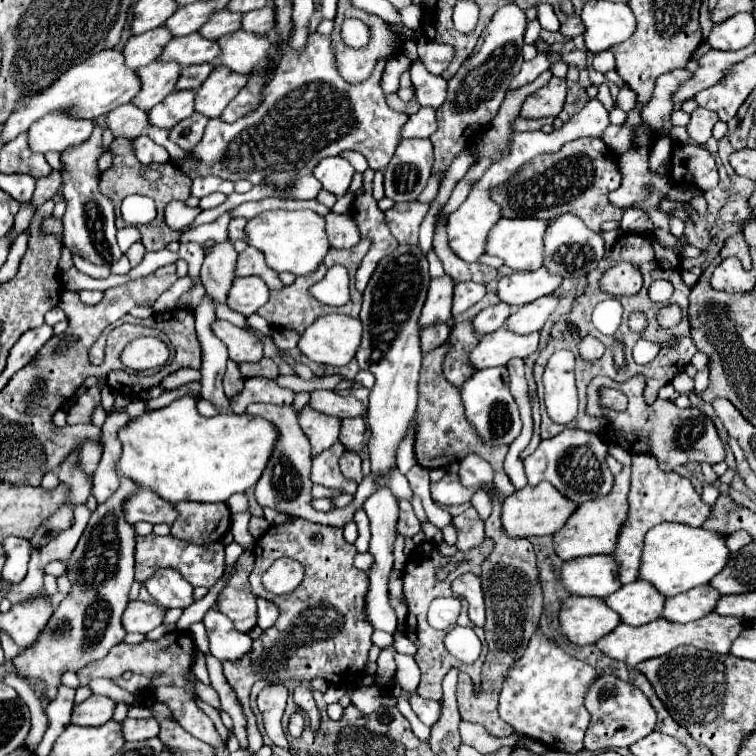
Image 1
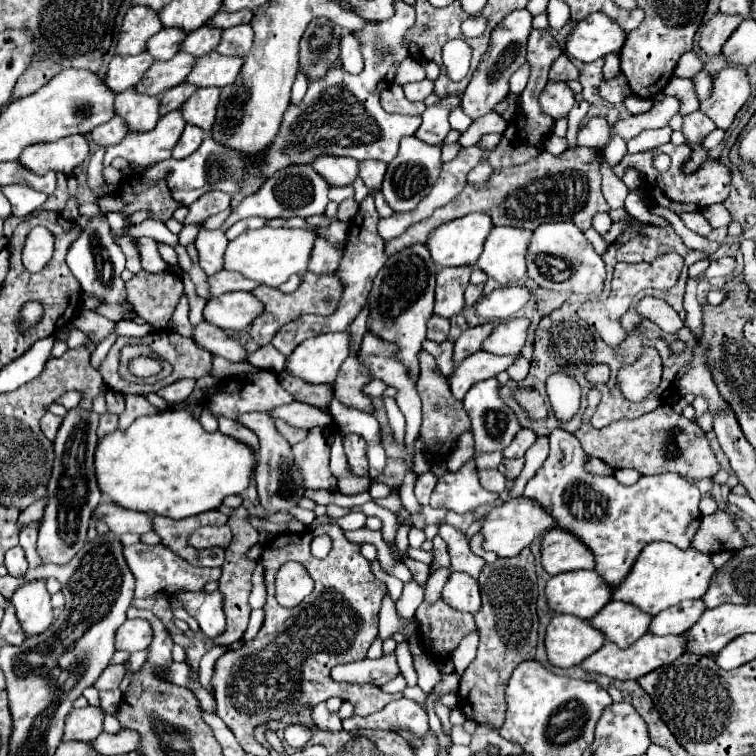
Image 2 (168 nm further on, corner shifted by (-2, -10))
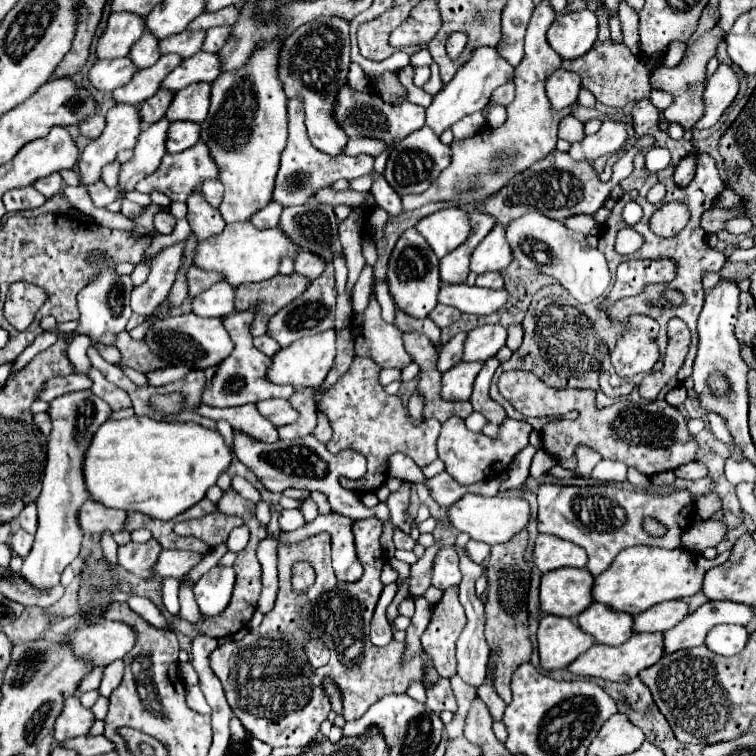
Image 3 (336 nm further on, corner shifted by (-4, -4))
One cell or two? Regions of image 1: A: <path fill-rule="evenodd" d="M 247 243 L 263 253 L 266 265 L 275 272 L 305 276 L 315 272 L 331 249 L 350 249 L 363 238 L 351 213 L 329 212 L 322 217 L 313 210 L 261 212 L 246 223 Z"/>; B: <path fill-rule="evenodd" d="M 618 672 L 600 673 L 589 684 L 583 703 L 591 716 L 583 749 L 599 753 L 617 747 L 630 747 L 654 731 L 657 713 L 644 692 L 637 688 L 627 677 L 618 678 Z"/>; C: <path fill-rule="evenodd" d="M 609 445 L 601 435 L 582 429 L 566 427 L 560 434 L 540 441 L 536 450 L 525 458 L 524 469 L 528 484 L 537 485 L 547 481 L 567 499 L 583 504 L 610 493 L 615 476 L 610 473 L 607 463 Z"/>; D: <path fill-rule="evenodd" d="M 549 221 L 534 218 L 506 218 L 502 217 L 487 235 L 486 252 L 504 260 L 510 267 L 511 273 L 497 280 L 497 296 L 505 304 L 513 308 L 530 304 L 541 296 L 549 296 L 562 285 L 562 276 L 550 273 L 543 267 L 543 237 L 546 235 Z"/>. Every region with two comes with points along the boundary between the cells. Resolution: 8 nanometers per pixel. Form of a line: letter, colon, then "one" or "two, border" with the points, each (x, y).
A: two, border (325, 217), (325, 232), (331, 248)
B: one
C: one
D: two, border (543, 267), (533, 270), (511, 270)

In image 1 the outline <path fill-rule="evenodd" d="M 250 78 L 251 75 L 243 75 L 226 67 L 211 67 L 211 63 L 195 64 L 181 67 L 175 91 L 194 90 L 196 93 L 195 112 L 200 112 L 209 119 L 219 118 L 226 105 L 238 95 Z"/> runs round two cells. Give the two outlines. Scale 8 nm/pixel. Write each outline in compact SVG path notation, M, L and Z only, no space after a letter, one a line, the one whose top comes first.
M211 63L195 64L192 66L181 67L180 77L175 85L175 91L179 90L198 90L205 80L214 71Z
M214 67L214 71L195 91L195 112L209 119L219 118L226 105L246 86L251 75L243 75L226 67Z

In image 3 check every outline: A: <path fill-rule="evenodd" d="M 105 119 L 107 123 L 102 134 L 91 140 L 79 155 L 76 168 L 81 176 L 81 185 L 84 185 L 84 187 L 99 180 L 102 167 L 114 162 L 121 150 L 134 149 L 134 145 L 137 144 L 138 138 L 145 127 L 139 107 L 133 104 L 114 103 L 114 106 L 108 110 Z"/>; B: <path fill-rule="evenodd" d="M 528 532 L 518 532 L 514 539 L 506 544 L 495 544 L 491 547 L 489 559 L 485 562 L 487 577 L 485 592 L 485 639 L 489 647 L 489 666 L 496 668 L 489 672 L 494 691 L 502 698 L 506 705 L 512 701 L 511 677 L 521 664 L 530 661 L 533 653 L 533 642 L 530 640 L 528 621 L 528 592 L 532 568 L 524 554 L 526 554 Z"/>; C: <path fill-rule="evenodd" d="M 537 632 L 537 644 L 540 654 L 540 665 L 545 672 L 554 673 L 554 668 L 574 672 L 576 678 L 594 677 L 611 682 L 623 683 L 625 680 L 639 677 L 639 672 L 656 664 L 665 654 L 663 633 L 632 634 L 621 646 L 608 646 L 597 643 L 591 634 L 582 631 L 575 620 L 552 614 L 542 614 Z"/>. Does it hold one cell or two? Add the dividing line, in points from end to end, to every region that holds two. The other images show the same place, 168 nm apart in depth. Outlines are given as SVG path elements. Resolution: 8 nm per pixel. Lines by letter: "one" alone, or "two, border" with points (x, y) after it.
A: one
B: one
C: two, border (596, 643), (579, 655), (566, 670)

